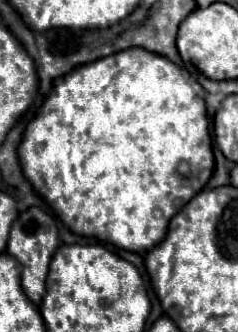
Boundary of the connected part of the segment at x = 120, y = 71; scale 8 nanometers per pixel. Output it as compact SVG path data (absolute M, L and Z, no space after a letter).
M131 47L131 49L119 51L115 55L97 59L93 63L81 65L81 67L73 69L71 73L67 73L65 77L55 81L55 85L53 85L49 97L45 99L39 115L27 125L25 135L23 135L18 148L23 175L33 185L33 189L51 205L51 209L63 221L63 225L67 225L75 235L95 237L103 243L109 243L109 245L115 245L115 247L143 255L163 241L163 237L167 233L169 219L178 212L175 203L181 203L179 201L187 203L195 193L199 193L205 187L205 183L209 181L209 177L213 173L215 159L213 159L213 151L211 151L209 121L207 121L203 95L205 95L203 87L186 69L177 67L167 57L155 55L155 53L145 51L141 47Z

